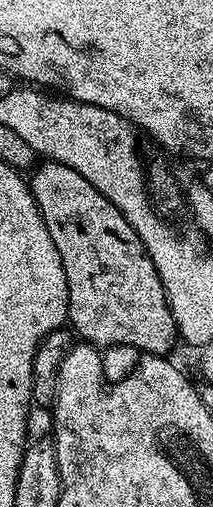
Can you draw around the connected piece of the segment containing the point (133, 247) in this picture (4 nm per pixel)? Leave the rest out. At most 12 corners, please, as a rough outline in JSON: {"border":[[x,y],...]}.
{"border":[[43,159],[28,183],[69,327],[166,356],[178,327],[128,218]]}

